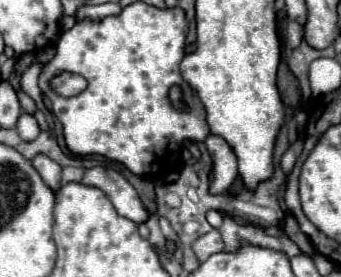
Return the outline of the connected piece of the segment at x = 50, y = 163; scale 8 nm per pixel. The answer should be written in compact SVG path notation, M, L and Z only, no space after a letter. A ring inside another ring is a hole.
M35 155L33 157L33 167L39 171L39 175L41 175L41 179L55 191L55 189L59 189L61 187L61 165L57 165L53 159L49 159L49 157L45 157L45 155Z

